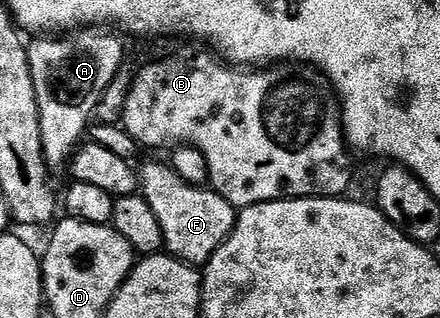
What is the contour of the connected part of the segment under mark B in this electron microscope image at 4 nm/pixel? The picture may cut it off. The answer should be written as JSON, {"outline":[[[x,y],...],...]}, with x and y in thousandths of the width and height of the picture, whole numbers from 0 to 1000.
{"outline":[[[468,151],[464,157],[409,157],[384,182],[364,182],[339,208],[307,223],[300,270],[284,308],[277,355],[282,412],[320,462],[339,459],[345,472],[364,472],[370,459],[398,465],[402,459],[439,459],[468,497],[468,528],[480,594],[514,626],[525,648],[552,654],[575,648],[589,635],[636,635],[645,623],[770,623],[789,613],[791,582],[800,572],[800,535],[791,525],[795,462],[782,440],[777,406],[777,358],[757,318],[759,286],[745,267],[734,233],[720,226],[698,201],[620,201],[607,214],[548,214],[534,201],[511,201],[498,179]]]}

